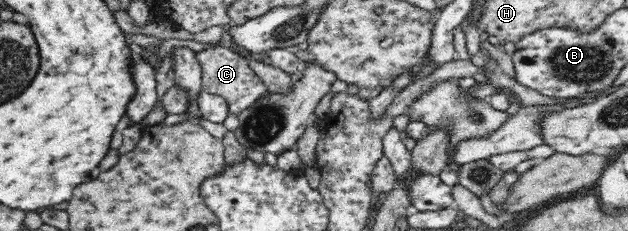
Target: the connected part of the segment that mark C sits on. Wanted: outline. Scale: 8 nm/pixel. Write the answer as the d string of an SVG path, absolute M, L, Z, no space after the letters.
M219 46L199 51L199 53L196 53L196 59L201 66L202 92L221 95L228 101L230 113L238 115L247 107L251 107L251 104L255 101L261 101L261 97L268 93L259 76L251 70L248 61L240 54Z

